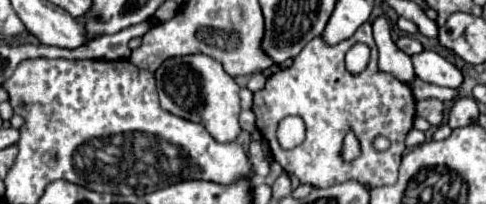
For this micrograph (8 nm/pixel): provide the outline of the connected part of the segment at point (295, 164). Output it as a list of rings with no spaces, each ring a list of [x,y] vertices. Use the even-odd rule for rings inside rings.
[[[370,22],[362,24],[350,40],[352,44],[362,42],[372,50],[370,64],[360,76],[352,76],[344,68],[348,40],[330,46],[322,40],[322,36],[316,36],[302,48],[302,52],[294,58],[294,64],[290,68],[272,74],[266,80],[266,86],[254,94],[252,110],[256,114],[258,130],[268,140],[274,160],[286,172],[294,174],[300,180],[300,184],[328,188],[334,184],[342,184],[346,180],[356,180],[364,186],[376,188],[394,184],[398,178],[400,158],[406,148],[404,136],[412,128],[416,100],[408,84],[376,68],[378,50],[372,38]],[[286,116],[300,116],[306,124],[304,142],[292,150],[280,148],[276,140],[278,122]],[[348,130],[352,130],[360,142],[360,156],[352,162],[344,162],[344,158],[340,156],[342,140]],[[376,136],[386,136],[392,142],[392,146],[386,152],[376,152],[372,148],[372,140]]]

